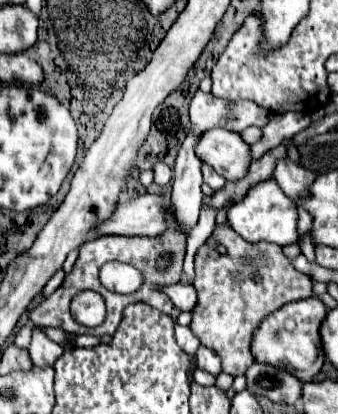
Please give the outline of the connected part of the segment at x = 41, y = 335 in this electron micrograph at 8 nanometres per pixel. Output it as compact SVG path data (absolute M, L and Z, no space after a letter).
M34 327L32 329L32 338L28 352L32 362L36 366L42 366L42 368L52 366L58 360L58 356L62 354L60 345L46 338L48 337L40 328Z

